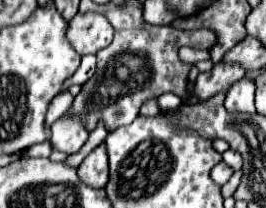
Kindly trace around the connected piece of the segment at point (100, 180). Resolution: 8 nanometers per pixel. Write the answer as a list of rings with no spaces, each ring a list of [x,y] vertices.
[[[105,145],[95,147],[95,149],[83,159],[83,163],[77,167],[77,175],[79,175],[79,179],[83,179],[83,183],[87,183],[89,187],[99,187],[99,189],[103,189],[103,187],[107,185],[109,165],[107,165]]]

